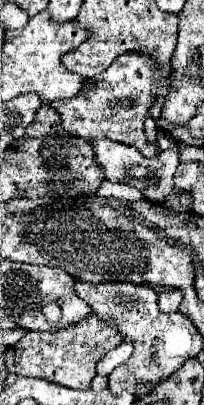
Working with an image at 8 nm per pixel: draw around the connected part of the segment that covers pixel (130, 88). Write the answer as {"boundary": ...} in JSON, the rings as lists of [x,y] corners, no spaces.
{"boundary":[[[131,52],[121,54],[103,74],[85,80],[81,92],[75,98],[57,100],[51,102],[51,106],[61,114],[63,128],[71,136],[79,136],[83,140],[107,138],[135,146],[145,156],[153,156],[157,154],[157,148],[145,138],[143,124],[155,100],[159,96],[165,98],[171,90],[171,80],[167,82],[167,76],[161,76],[159,80],[159,70],[153,66],[153,58],[149,54]]]}

